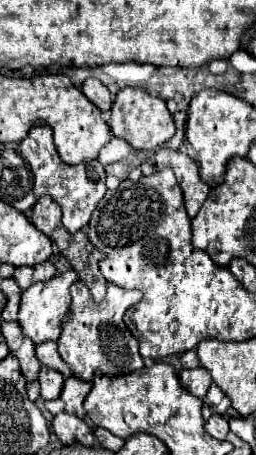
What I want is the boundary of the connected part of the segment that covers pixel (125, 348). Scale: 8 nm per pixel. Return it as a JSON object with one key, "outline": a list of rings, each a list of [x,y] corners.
{"outline":[[[78,280],[70,288],[72,304],[66,320],[62,322],[62,332],[58,338],[58,352],[62,360],[72,368],[76,378],[92,382],[94,372],[102,370],[106,376],[120,376],[144,366],[142,356],[138,354],[138,340],[126,330],[122,316],[124,312],[142,300],[142,292],[124,290],[116,284],[108,284],[106,298],[96,304],[88,292],[88,288]]]}

